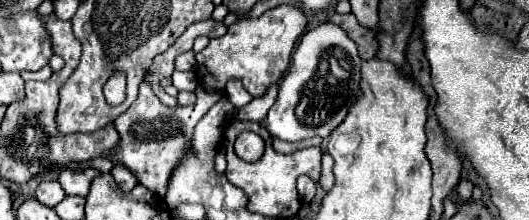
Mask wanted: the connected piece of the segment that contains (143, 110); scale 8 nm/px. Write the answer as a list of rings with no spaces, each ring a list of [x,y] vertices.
[[[147,82],[139,88],[139,98],[131,104],[131,108],[115,120],[115,130],[119,134],[117,146],[107,152],[107,158],[113,164],[123,164],[131,170],[131,174],[137,178],[139,184],[155,192],[157,196],[163,196],[167,190],[167,176],[171,176],[171,168],[179,162],[179,156],[187,150],[187,140],[191,140],[191,132],[195,124],[205,116],[205,112],[219,100],[219,92],[211,88],[197,86],[197,104],[195,106],[179,106],[169,108],[159,102],[159,98],[147,88]]]

